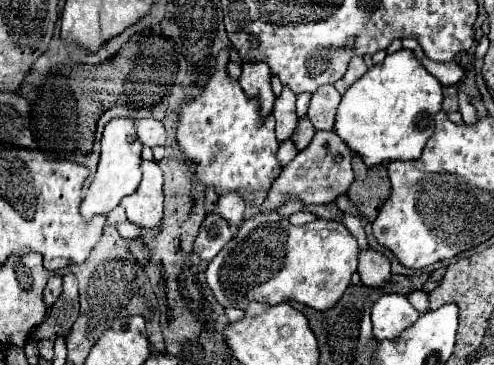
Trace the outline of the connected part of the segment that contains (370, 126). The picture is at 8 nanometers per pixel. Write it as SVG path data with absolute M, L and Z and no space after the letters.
M400 50L396 54L388 54L382 64L372 66L360 80L356 80L346 94L336 112L334 130L348 148L358 154L366 166L376 166L394 160L416 160L428 138L434 132L434 116L442 110L442 86L440 82L412 56L410 50Z

